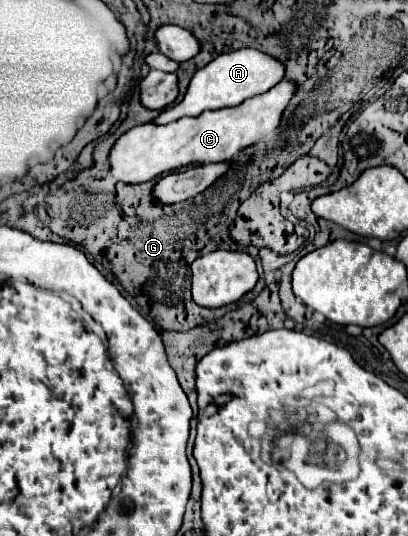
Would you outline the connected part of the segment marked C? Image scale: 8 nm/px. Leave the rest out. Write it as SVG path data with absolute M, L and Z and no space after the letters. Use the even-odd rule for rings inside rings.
M281 79L273 89L257 97L245 99L237 107L225 107L217 111L205 111L197 117L181 117L167 125L137 125L121 135L111 151L109 165L115 179L123 183L145 183L157 175L177 169L189 163L219 163L233 159L241 149L259 143L277 131L283 111L291 103L297 91L297 83L291 79Z

